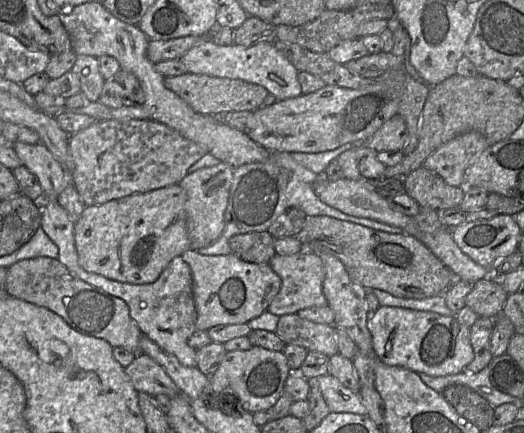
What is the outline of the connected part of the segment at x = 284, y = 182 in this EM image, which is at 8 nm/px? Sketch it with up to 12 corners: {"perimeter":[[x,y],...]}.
{"perimeter":[[287,152],[235,168],[216,241],[267,231],[291,207],[387,233],[399,227],[351,216],[314,191],[318,174]]}

